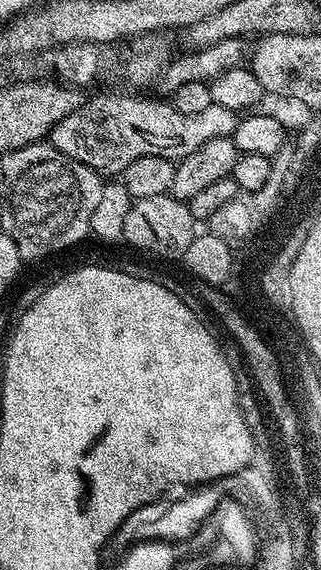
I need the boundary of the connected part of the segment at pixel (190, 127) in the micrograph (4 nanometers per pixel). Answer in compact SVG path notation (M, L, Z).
M99 93L96 97L84 100L65 119L61 119L49 134L49 143L61 155L89 167L94 173L100 175L122 175L125 167L133 163L133 159L142 159L144 155L161 155L161 159L169 159L178 163L181 158L193 155L205 143L209 143L218 137L231 137L234 134L240 114L229 107L211 104L205 107L205 111L197 111L197 115L185 115L175 109L174 104L167 99L154 101L147 95L132 95L127 93Z

